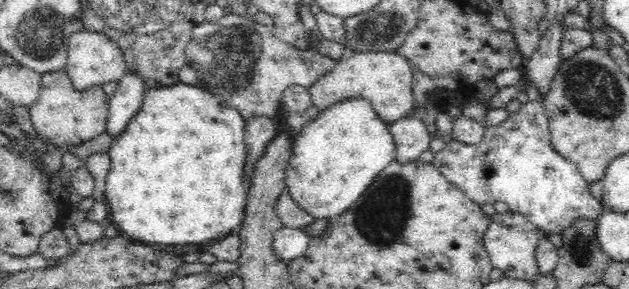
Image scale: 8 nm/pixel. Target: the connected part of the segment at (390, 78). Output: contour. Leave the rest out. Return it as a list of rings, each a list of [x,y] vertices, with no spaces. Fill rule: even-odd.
[[[346,49],[342,58],[337,61],[334,71],[317,78],[309,86],[311,105],[318,111],[328,109],[336,102],[346,101],[347,98],[364,97],[370,102],[377,116],[389,126],[395,120],[408,117],[414,105],[412,91],[413,73],[409,61],[396,51],[370,50],[358,53]]]

